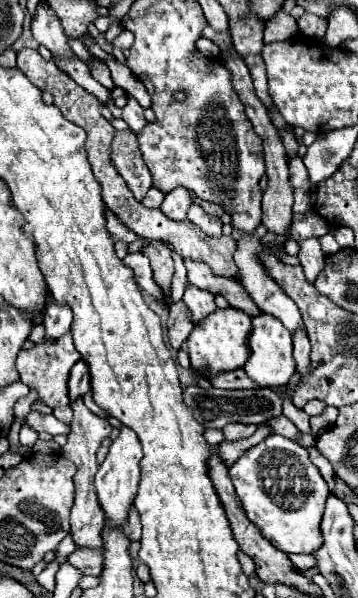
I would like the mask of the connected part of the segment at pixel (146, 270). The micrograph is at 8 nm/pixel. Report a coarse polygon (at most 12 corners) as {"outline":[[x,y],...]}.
{"outline":[[142,252],[126,254],[124,264],[136,282],[160,306],[170,308],[152,278],[150,260]]}

